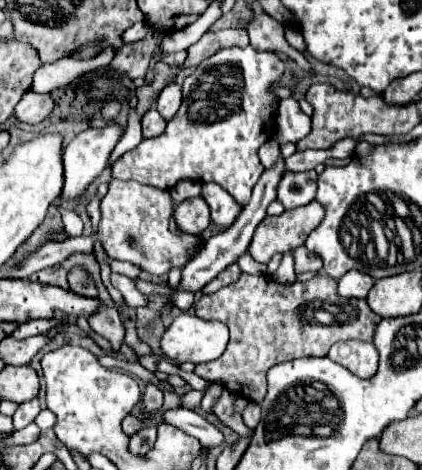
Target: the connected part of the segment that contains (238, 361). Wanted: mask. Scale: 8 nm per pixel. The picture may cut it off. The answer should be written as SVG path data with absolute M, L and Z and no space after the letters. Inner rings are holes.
M242 273L236 283L222 287L212 295L202 295L196 303L196 315L206 321L222 321L230 329L230 341L226 351L210 363L196 365L194 373L208 381L222 381L222 385L252 403L262 403L267 393L266 371L272 365L298 357L324 357L336 341L360 339L372 341L374 327L380 321L376 313L370 311L368 303L362 299L342 299L336 293L334 281L328 275L316 275L308 281L294 281L290 285L280 285L268 275L248 275ZM324 301L334 305L352 305L356 317L346 323L332 323L328 327L318 323L300 321L300 305Z

